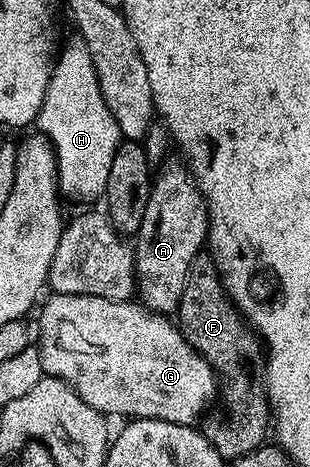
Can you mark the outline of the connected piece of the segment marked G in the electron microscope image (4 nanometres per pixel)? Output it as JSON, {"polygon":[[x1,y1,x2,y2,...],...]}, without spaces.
{"polygon":[[54,293,46,302,41,302,38,313,38,329,36,325,36,348,40,359,42,360,42,372,47,377,59,377,62,381,67,381,76,391,76,395,80,395,80,399,84,399,84,403,88,403,88,407,92,407,97,413,103,415,111,415,115,413,121,419,137,419,139,417,147,417,148,419,160,419,168,423,176,423,177,425,194,425,197,417,206,409,206,404,210,400,215,400,216,394,219,392,220,385,216,380,216,370,213,369,205,361,201,355,190,346,184,339,184,335,178,330,177,324,169,316,160,313,151,313,144,305,135,303,133,300,113,301,112,299,100,299,92,295,60,295]]}

